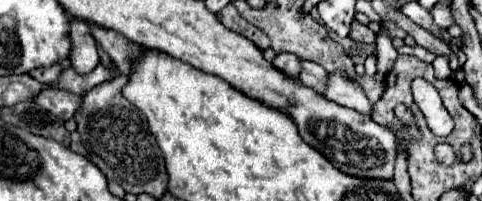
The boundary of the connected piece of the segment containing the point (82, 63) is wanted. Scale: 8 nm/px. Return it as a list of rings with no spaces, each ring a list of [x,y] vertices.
[[[72,20],[72,54],[70,54],[70,66],[80,72],[92,72],[98,66],[98,48],[96,42],[90,34],[90,24],[82,22],[82,20]]]

